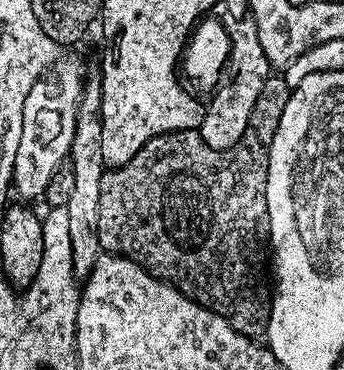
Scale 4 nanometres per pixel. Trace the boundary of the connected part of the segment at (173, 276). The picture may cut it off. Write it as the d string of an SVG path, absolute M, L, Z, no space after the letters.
M271 75L267 79L267 83L263 83L263 91L259 91L259 99L255 99L255 107L251 111L251 119L247 123L247 131L243 131L243 135L239 139L239 143L235 143L235 147L230 149L216 149L215 147L207 147L207 143L203 143L200 132L196 128L186 127L180 129L179 131L171 131L170 133L164 133L163 135L155 135L147 143L143 143L143 147L139 147L139 151L130 161L125 165L121 165L117 169L106 168L102 175L102 189L99 195L99 243L101 244L102 250L106 254L116 255L119 257L126 257L129 261L134 261L139 267L143 267L152 277L157 277L161 281L167 282L172 285L174 289L178 289L184 297L190 297L192 301L197 301L202 305L203 308L209 309L213 313L219 314L221 317L225 317L230 323L231 327L235 327L235 331L239 331L244 337L250 337L251 340L255 342L260 342L262 338L268 334L269 331L269 312L273 306L271 300L271 281L265 278L265 269L267 273L267 266L271 261L271 249L269 244L269 216L267 215L267 199L265 198L265 192L267 191L267 179L269 166L269 144L275 139L275 131L279 127L279 119L283 119L283 107L287 107L287 99L289 98L291 88L285 81L284 76L281 75Z

